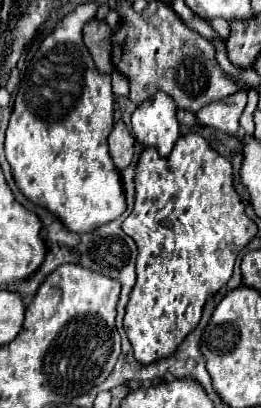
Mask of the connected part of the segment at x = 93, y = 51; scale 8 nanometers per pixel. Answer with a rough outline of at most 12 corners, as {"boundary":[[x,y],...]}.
{"boundary":[[88,21],[82,31],[84,45],[102,73],[114,71],[110,63],[108,25]]}

